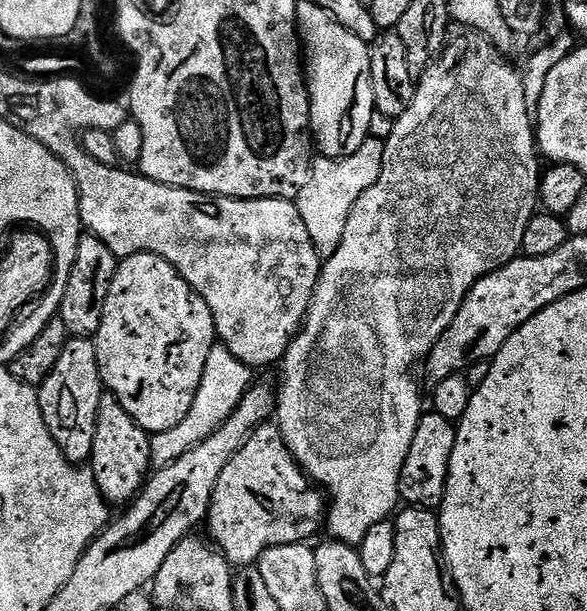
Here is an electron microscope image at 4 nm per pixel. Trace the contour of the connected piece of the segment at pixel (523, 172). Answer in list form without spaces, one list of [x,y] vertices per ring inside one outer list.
[[[462,30],[459,31],[459,33],[459,36],[451,35],[449,39],[447,39],[445,49],[441,55],[439,55],[438,59],[435,60],[425,72],[421,73],[420,83],[414,90],[412,106],[408,106],[408,110],[404,110],[404,114],[393,121],[394,129],[391,130],[390,136],[387,135],[385,137],[386,149],[384,150],[384,166],[380,170],[380,178],[367,192],[360,194],[356,206],[352,206],[352,214],[348,218],[348,226],[344,226],[344,238],[340,242],[340,250],[336,250],[336,254],[329,257],[329,259],[323,263],[322,273],[318,279],[316,290],[314,291],[314,297],[310,303],[306,321],[302,324],[302,331],[290,341],[288,350],[280,361],[280,369],[282,368],[282,392],[280,388],[276,396],[276,423],[278,429],[282,431],[284,442],[288,446],[290,453],[294,456],[295,462],[302,467],[303,472],[305,472],[319,488],[324,490],[325,495],[328,497],[328,511],[324,517],[324,528],[325,531],[330,531],[327,532],[329,539],[339,540],[345,544],[358,546],[362,543],[362,540],[372,526],[376,526],[377,523],[389,521],[399,507],[400,497],[398,495],[398,487],[400,486],[400,474],[404,470],[404,462],[408,458],[408,450],[412,450],[412,438],[416,438],[416,426],[420,422],[420,418],[424,415],[422,396],[418,393],[417,382],[414,381],[414,367],[416,367],[417,364],[419,367],[419,365],[425,361],[426,357],[429,356],[430,352],[436,346],[436,342],[452,326],[456,314],[462,308],[464,298],[472,290],[472,286],[476,281],[484,278],[490,272],[495,272],[498,268],[503,268],[505,264],[511,264],[513,260],[519,259],[520,253],[522,252],[522,243],[524,242],[524,230],[528,226],[530,219],[536,215],[540,208],[538,198],[538,186],[540,183],[538,160],[540,161],[540,153],[536,143],[536,124],[535,121],[530,120],[527,103],[525,102],[524,86],[522,85],[523,77],[520,75],[519,69],[514,69],[513,66],[502,57],[505,55],[503,55],[495,45],[491,44],[485,36],[473,30]]]

